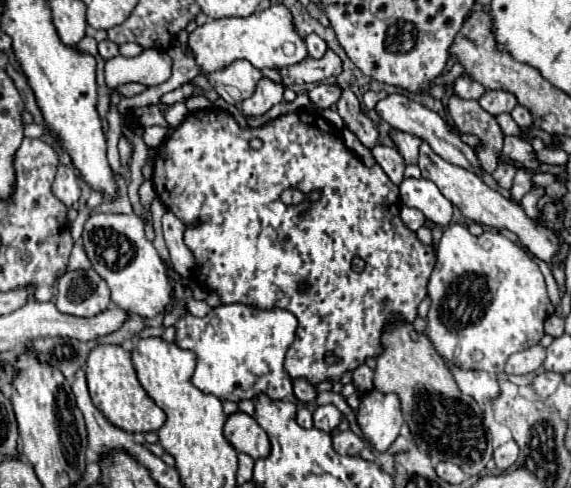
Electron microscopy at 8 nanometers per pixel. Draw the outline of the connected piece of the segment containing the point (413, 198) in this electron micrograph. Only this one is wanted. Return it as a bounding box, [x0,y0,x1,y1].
[400,179,452,225]

